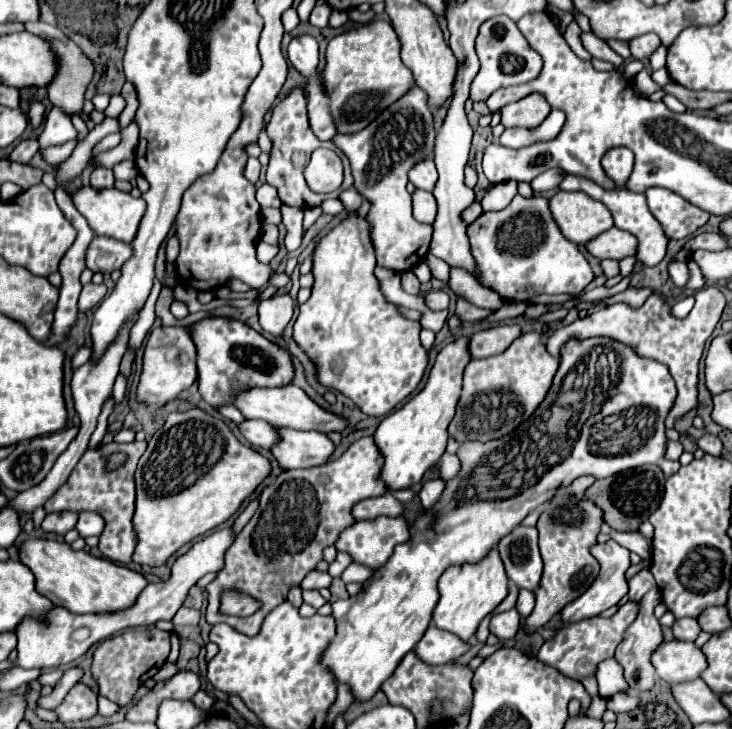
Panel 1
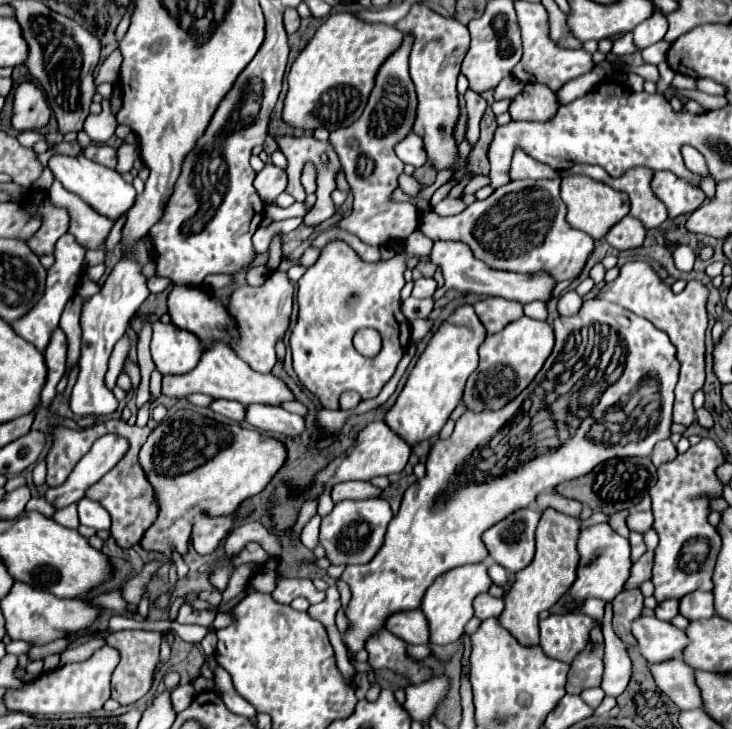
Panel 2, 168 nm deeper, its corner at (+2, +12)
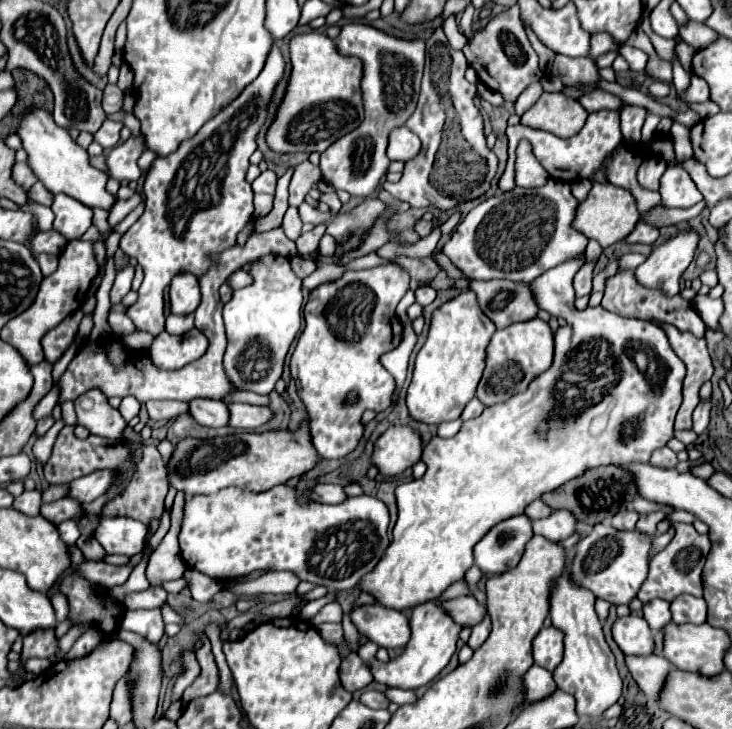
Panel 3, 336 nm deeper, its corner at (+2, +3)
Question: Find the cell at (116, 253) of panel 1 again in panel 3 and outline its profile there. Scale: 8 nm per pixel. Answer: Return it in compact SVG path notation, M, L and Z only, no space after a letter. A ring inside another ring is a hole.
M64 193L54 197L52 211L56 215L54 229L62 233L68 241L78 239L92 225L92 209Z

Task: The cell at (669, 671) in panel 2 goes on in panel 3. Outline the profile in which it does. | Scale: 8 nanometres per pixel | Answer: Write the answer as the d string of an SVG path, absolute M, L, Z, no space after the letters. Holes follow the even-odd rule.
M624 655L626 667L632 673L634 681L638 683L638 687L646 693L646 697L650 699L658 699L660 689L668 677L668 673L674 669L668 661L664 661L664 657L632 657L632 655Z

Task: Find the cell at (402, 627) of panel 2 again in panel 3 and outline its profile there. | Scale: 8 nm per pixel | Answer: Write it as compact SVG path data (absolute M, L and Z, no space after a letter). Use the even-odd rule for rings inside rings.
M356 605L350 611L350 619L356 629L384 649L404 647L410 639L408 615L384 605Z

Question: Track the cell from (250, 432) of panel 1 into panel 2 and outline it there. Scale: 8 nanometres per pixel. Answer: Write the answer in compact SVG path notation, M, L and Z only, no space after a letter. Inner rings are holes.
M214 400L210 404L210 410L234 420L234 422L244 422L246 420L246 406L234 400Z

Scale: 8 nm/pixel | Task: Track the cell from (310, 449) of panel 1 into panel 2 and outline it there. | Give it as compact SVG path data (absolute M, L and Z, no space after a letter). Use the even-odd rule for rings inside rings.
M252 404L246 408L248 420L254 428L264 432L280 432L284 436L300 436L306 428L306 422L302 416L292 414L280 406L264 406L264 404Z

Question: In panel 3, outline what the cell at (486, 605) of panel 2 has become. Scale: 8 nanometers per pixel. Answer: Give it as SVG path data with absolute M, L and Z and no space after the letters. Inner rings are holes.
M472 595L468 597L456 597L456 599L450 599L450 601L436 601L450 617L452 621L456 621L458 625L476 625L484 613L486 613L486 607L480 605Z

